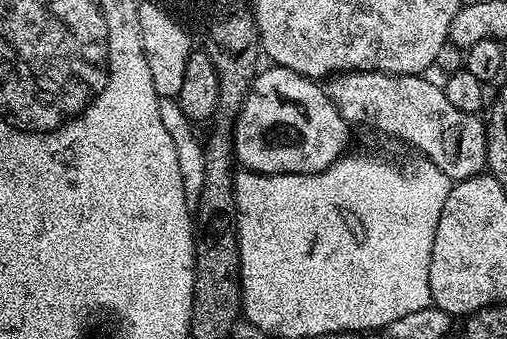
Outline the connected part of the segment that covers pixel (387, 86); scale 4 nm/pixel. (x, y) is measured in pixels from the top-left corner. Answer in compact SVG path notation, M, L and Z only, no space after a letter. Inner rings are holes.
M377 70L371 72L341 73L328 78L324 84L324 91L330 101L343 115L345 121L352 124L365 123L389 135L399 137L405 142L419 149L432 162L441 173L447 175L451 181L465 181L469 177L482 174L486 168L486 122L474 113L459 112L446 101L444 88L432 85L418 74L389 74ZM457 125L457 137L461 141L461 151L457 152L454 159L447 159L445 148L437 145L435 139L437 131L449 131Z

